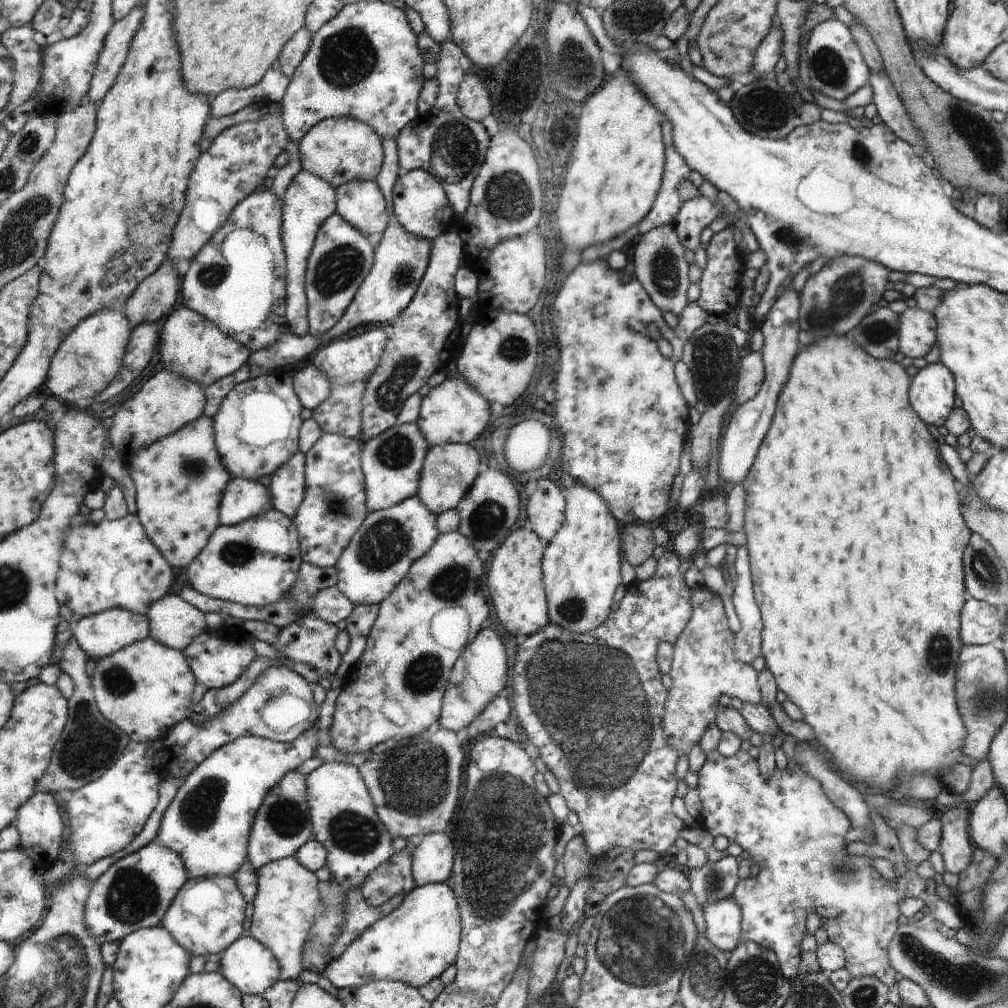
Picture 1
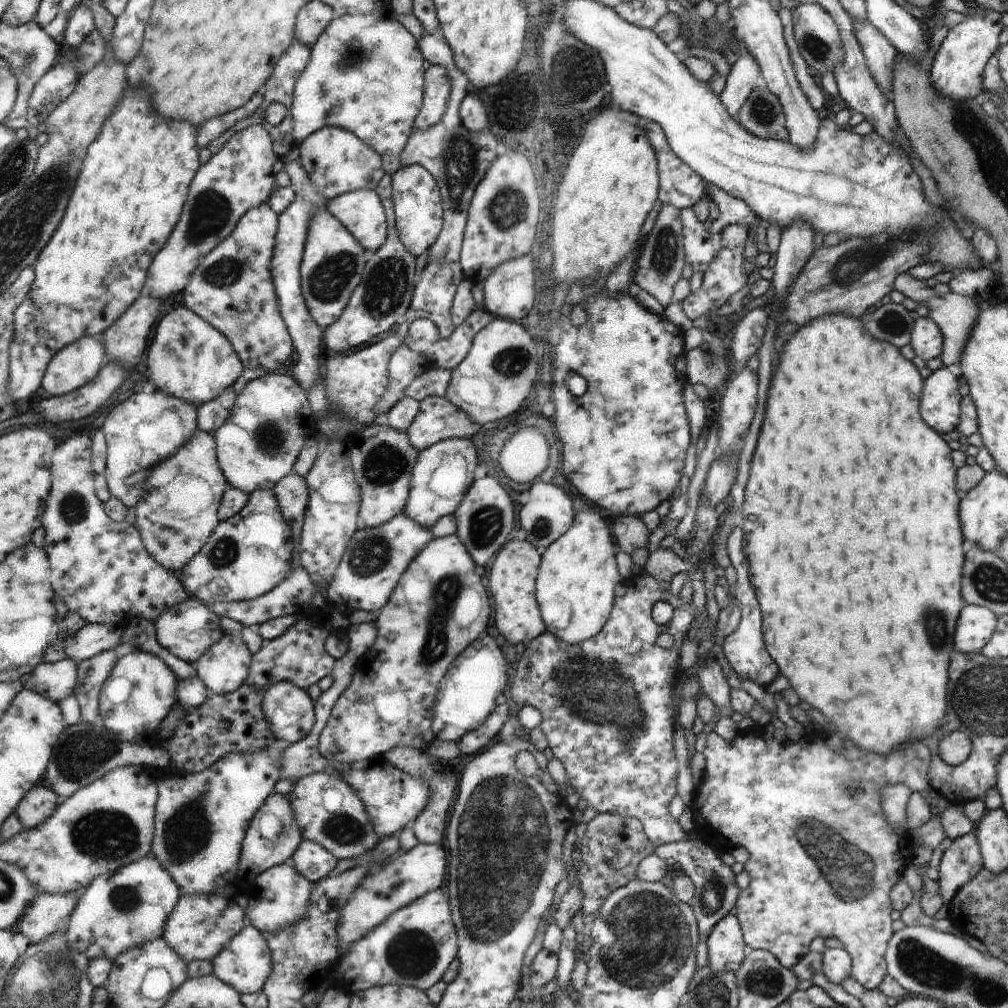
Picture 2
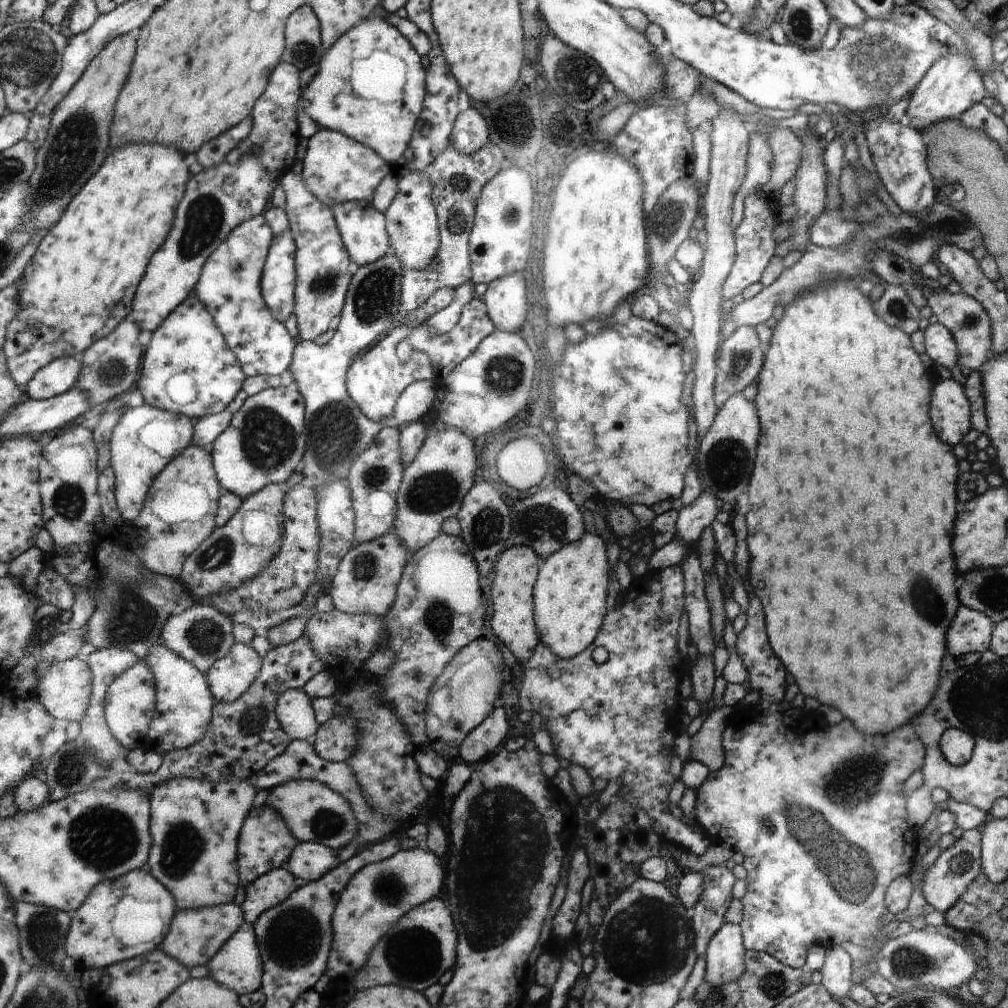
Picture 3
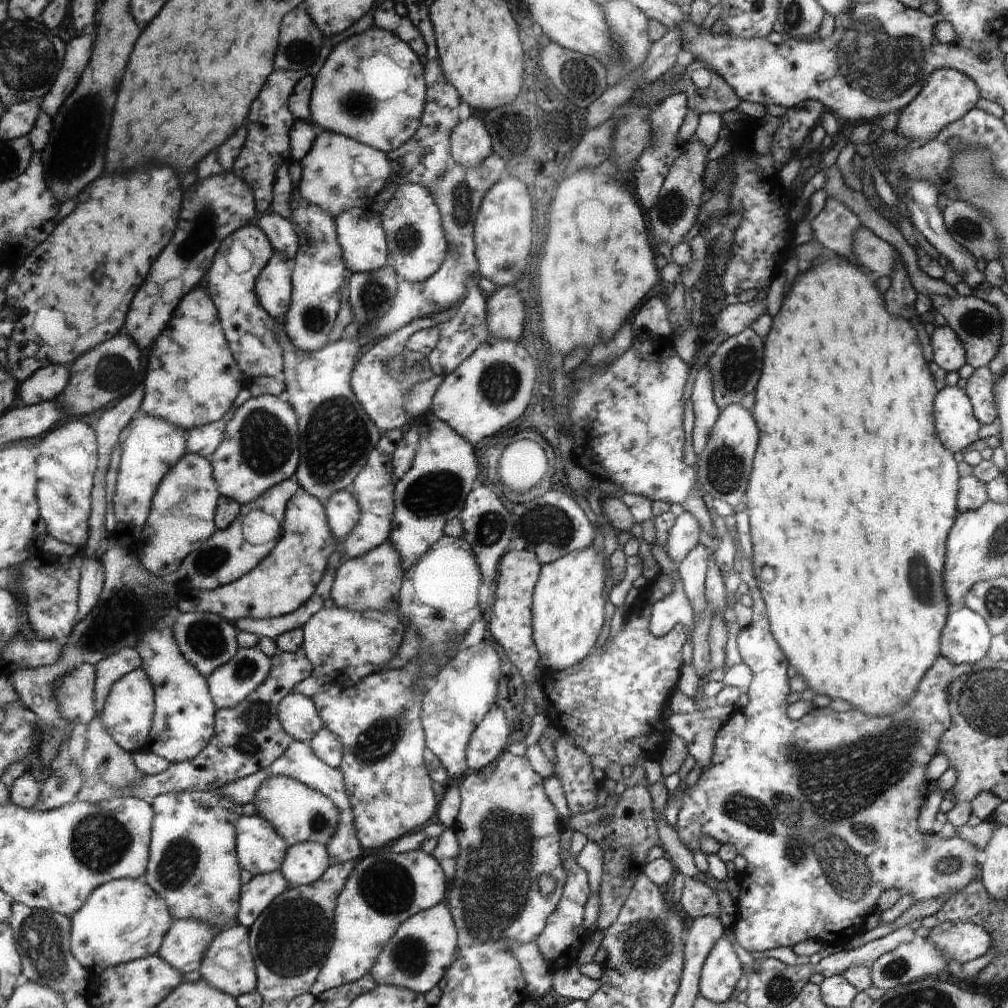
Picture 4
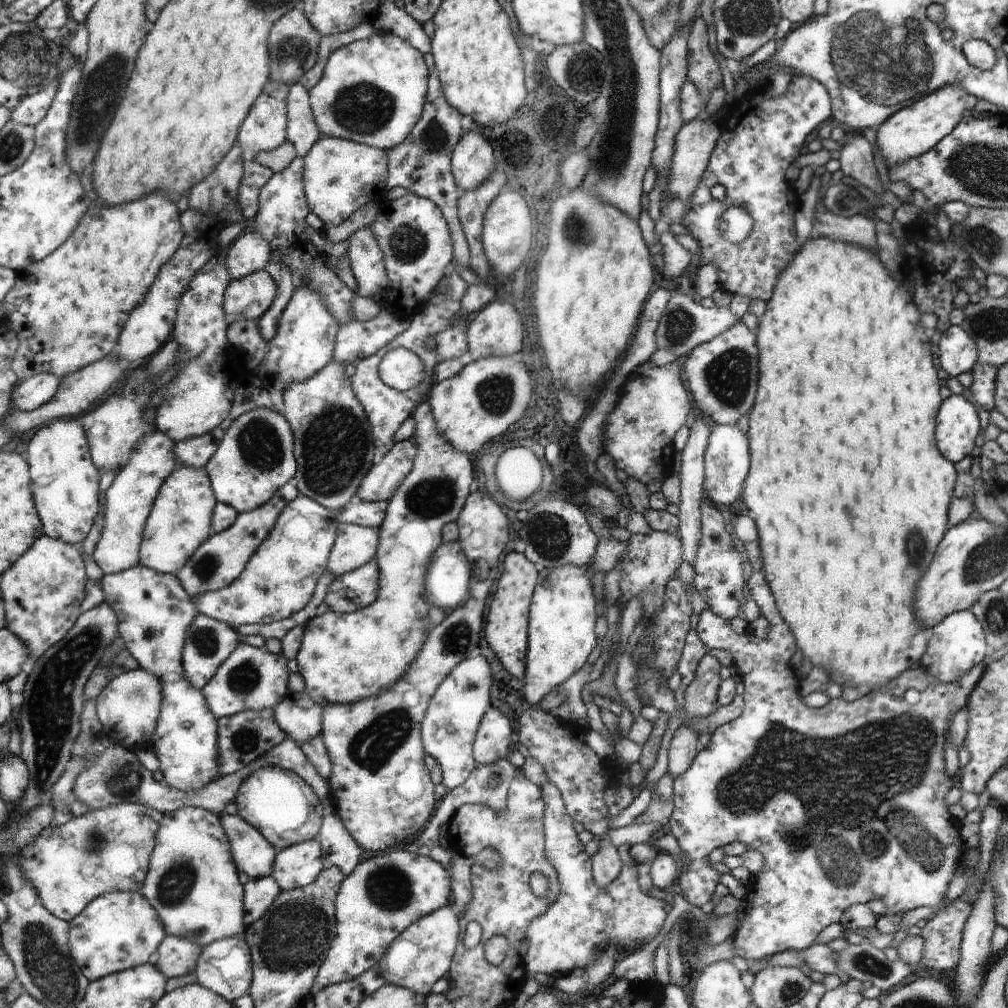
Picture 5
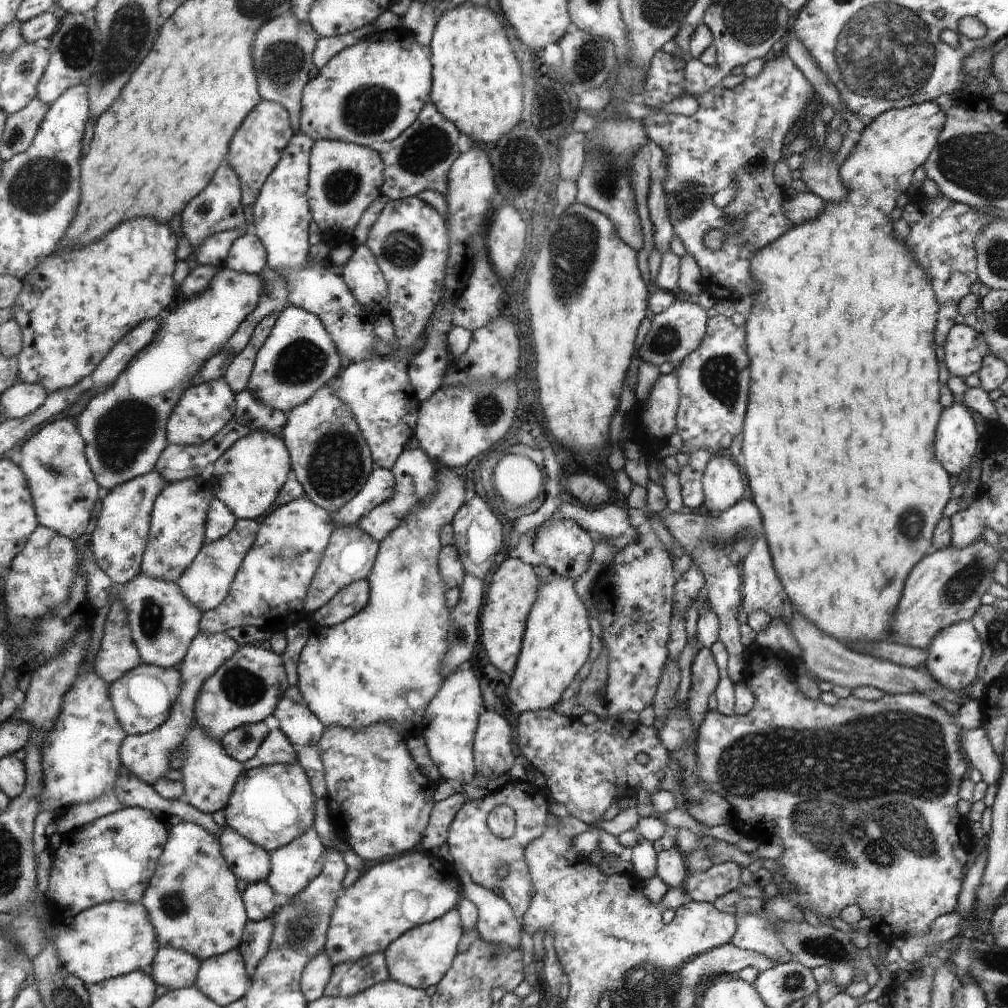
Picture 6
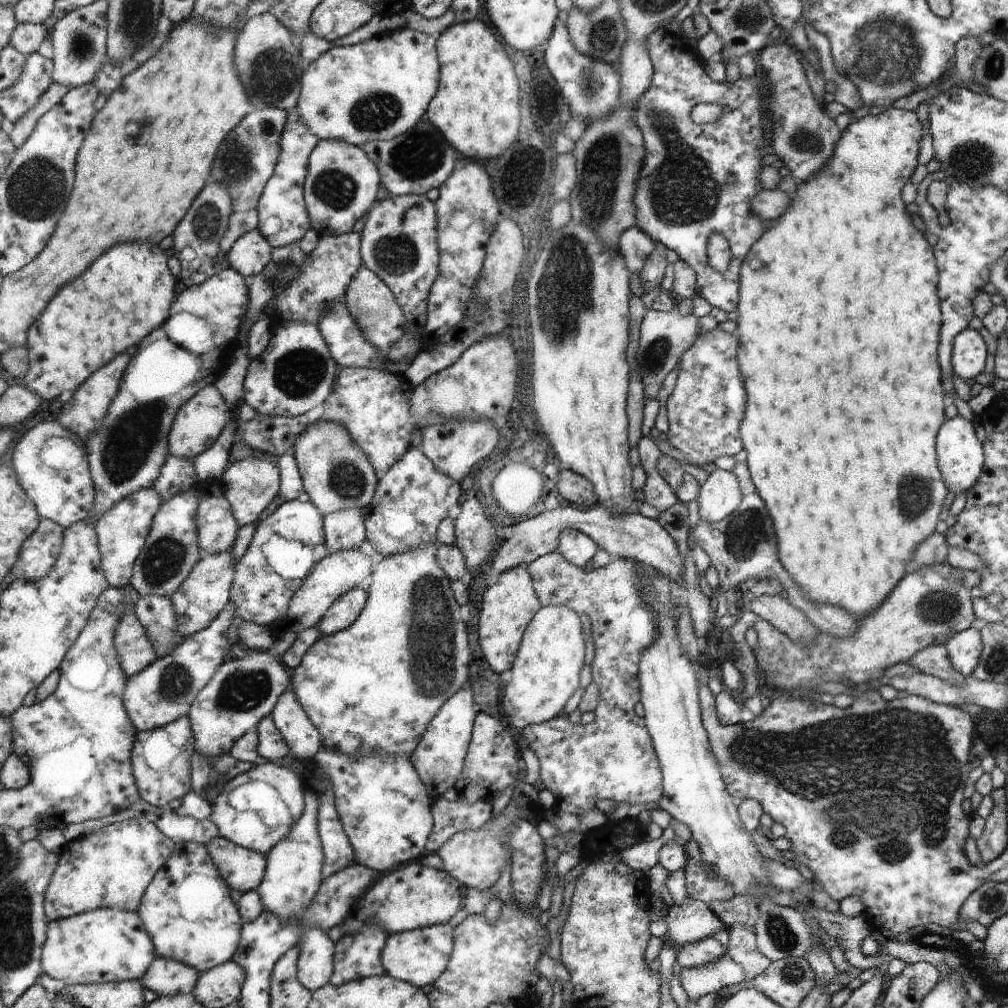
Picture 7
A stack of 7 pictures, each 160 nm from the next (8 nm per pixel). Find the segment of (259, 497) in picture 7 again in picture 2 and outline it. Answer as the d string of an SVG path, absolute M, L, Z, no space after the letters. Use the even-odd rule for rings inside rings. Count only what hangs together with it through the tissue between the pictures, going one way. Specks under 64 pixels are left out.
M265 373L264 376L248 382L239 394L235 409L228 422L215 432L218 456L229 484L242 489L246 494L271 489L292 472L292 466L308 436L308 420L312 418L308 398L294 377L288 374Z

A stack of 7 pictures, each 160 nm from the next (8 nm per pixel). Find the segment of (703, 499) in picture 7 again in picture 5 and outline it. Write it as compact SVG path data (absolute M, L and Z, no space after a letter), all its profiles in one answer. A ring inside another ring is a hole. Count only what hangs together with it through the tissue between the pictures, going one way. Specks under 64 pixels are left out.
M712 425L705 452L705 479L703 492L714 504L732 504L743 492L744 476L748 476L750 466L749 437L738 429L738 425Z

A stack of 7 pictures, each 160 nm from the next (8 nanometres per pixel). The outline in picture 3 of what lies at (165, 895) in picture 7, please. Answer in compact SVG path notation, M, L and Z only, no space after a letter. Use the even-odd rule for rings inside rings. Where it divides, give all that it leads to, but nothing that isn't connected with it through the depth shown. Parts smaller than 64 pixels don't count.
M180 777L161 784L152 794L153 850L149 869L177 897L180 909L201 909L236 902L241 884L240 842L246 817L255 806L257 788L249 780L199 781Z

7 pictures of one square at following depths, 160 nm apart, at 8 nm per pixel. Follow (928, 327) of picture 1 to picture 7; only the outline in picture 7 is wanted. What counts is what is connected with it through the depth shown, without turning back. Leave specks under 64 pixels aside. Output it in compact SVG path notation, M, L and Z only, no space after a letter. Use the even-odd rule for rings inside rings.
M966 329L954 338L951 363L955 374L964 380L976 378L986 366L986 344L974 329Z

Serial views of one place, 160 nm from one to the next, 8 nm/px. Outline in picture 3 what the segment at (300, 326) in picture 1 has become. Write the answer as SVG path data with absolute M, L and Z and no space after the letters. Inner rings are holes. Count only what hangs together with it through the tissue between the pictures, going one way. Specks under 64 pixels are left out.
M290 233L274 237L262 269L261 293L270 312L278 321L284 322L296 310L296 252L297 245Z

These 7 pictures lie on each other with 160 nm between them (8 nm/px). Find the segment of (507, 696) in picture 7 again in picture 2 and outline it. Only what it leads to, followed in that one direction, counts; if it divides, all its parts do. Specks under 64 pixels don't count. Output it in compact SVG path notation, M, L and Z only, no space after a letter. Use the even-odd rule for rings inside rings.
M592 509L578 513L569 531L546 547L541 555L542 576L537 576L537 601L542 604L541 617L546 620L546 630L569 645L584 643L604 630L608 614L612 614L614 592L620 580L614 556L616 552L606 523Z

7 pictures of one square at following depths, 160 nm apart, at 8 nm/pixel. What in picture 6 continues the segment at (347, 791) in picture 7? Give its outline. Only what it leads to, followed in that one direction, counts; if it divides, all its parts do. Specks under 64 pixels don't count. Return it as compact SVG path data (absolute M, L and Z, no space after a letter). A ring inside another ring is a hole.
M376 723L367 729L345 729L326 727L317 750L325 769L327 803L334 834L367 864L381 862L382 858L392 858L398 854L414 850L422 834L429 826L430 810L433 810L432 786L420 768L414 764L412 756L406 752L404 740L387 723Z

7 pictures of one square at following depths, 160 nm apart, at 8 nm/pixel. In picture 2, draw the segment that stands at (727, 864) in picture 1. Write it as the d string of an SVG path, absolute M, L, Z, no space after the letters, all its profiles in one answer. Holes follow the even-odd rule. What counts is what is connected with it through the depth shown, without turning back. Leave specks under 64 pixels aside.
M700 839L663 844L655 848L654 854L677 860L676 871L688 875L694 883L696 894L690 903L695 919L698 920L699 940L706 940L714 925L728 915L736 904L740 890L734 881L735 874L731 867L720 859L713 846Z

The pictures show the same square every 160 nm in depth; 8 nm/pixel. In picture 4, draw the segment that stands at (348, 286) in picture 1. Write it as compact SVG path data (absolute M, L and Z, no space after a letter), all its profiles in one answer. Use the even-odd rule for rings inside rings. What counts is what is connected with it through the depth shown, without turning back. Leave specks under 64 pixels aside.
M294 189L292 224L299 240L292 273L292 295L289 306L286 307L283 327L288 340L302 352L313 353L326 347L328 336L334 328L336 312L340 308L340 286L344 261L341 245L336 242L337 228L334 228L333 218L325 212L304 200Z

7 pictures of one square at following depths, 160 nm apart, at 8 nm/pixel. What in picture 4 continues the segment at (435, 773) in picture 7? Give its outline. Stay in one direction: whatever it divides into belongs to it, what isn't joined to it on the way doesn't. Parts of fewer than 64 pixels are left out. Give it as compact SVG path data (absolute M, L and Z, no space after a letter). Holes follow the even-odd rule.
M485 641L456 654L442 670L425 695L422 722L430 750L445 766L449 781L463 780L469 772L466 747L470 735L494 704L500 678L500 660Z

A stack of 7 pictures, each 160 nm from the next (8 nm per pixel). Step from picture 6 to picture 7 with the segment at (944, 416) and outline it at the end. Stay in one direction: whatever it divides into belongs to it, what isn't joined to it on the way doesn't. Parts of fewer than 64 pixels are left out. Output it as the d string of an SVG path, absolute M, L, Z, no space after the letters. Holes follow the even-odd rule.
M957 414L942 424L938 431L938 460L942 460L942 480L950 484L952 495L966 494L978 482L984 470L984 453L968 419Z

